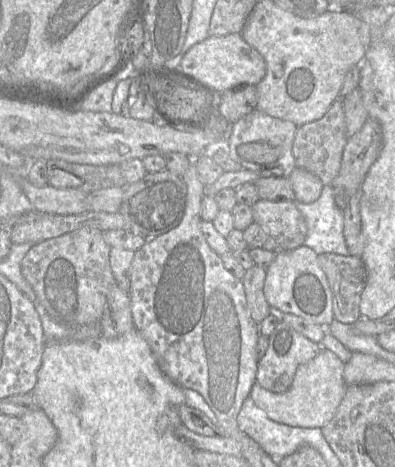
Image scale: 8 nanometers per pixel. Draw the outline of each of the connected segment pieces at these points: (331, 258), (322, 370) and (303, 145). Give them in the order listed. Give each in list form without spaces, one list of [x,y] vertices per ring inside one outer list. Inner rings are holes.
[[[333,253],[319,254],[317,259],[332,293],[334,318],[344,324],[354,323],[361,316],[361,294],[366,284],[363,260]]]
[[[322,348],[313,359],[297,368],[287,391],[274,393],[255,381],[249,397],[275,422],[293,427],[322,428],[333,418],[344,396],[347,386],[343,380],[344,364],[335,353]]]
[[[339,98],[331,104],[322,118],[297,128],[292,146],[296,166],[316,175],[324,185],[330,185],[340,171],[347,141],[343,102]]]

